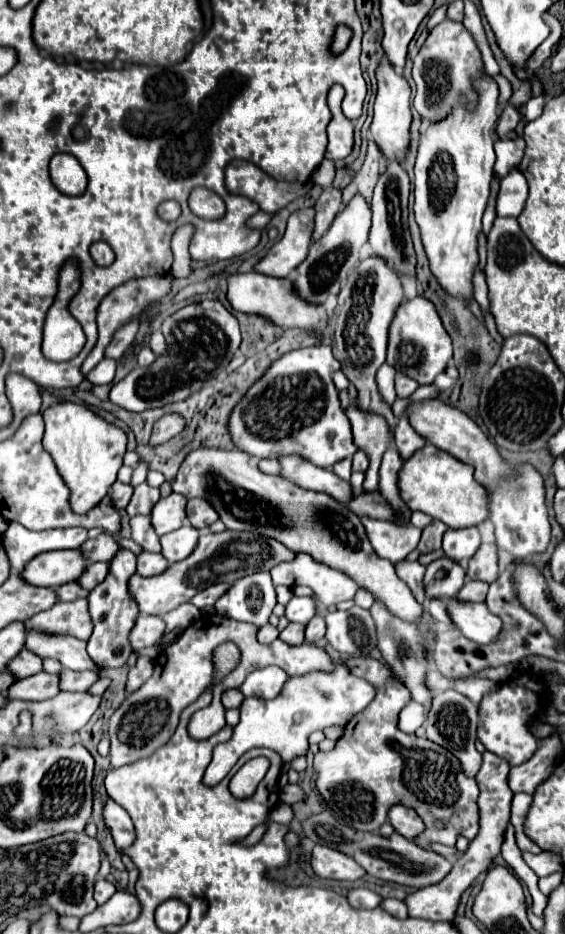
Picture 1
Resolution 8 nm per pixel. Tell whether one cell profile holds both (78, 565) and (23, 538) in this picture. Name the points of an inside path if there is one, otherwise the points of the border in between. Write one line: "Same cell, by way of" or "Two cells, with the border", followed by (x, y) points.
Two cells, with the border (20, 574), (20, 571), (28, 564), (28, 561), (31, 561), (34, 557), (36, 557), (37, 554), (45, 553), (46, 551), (79, 549)

